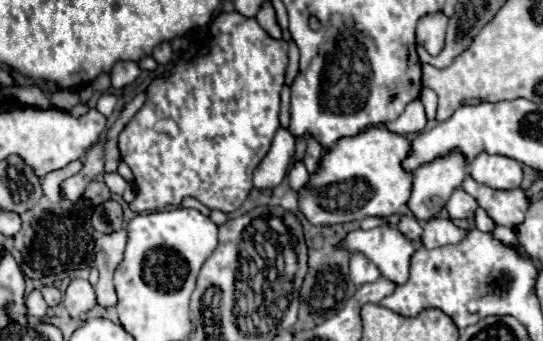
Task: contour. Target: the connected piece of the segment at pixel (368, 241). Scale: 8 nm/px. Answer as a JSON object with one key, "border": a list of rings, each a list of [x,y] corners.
{"border":[[[382,224],[372,230],[354,230],[346,236],[342,246],[350,252],[364,252],[386,280],[398,286],[408,282],[410,258],[416,248],[396,226]]]}

